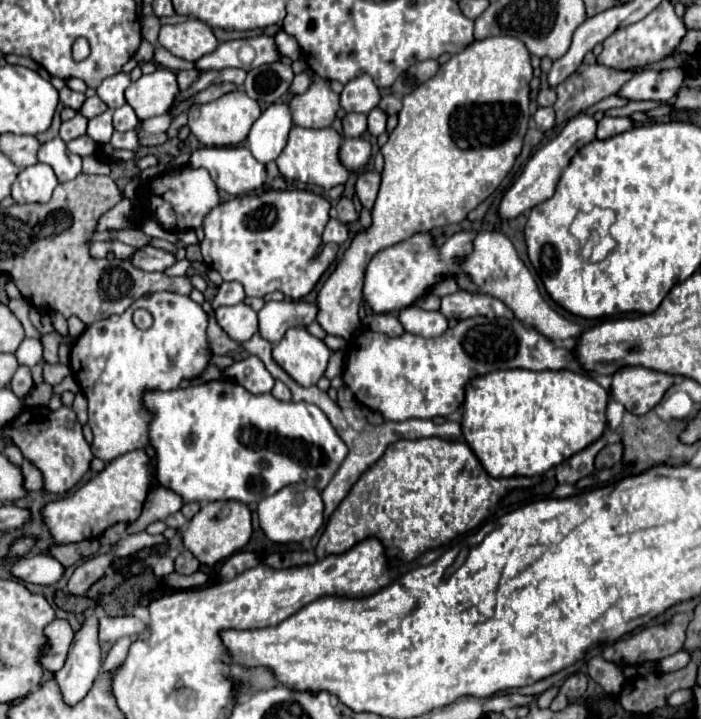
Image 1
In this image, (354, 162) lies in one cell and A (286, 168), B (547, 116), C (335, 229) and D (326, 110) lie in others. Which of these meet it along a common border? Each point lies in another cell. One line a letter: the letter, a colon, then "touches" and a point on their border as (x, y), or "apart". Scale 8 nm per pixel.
A: touches (339, 158)
B: apart
C: apart
D: apart

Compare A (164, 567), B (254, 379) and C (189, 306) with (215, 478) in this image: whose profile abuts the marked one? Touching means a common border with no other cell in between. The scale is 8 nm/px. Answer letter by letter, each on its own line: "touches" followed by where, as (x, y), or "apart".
A: apart
B: touches (247, 389)
C: touches (148, 410)

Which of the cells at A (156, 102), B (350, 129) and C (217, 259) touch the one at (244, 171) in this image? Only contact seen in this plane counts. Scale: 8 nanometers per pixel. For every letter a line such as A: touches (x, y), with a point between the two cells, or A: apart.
A: apart
B: apart
C: touches (250, 192)

